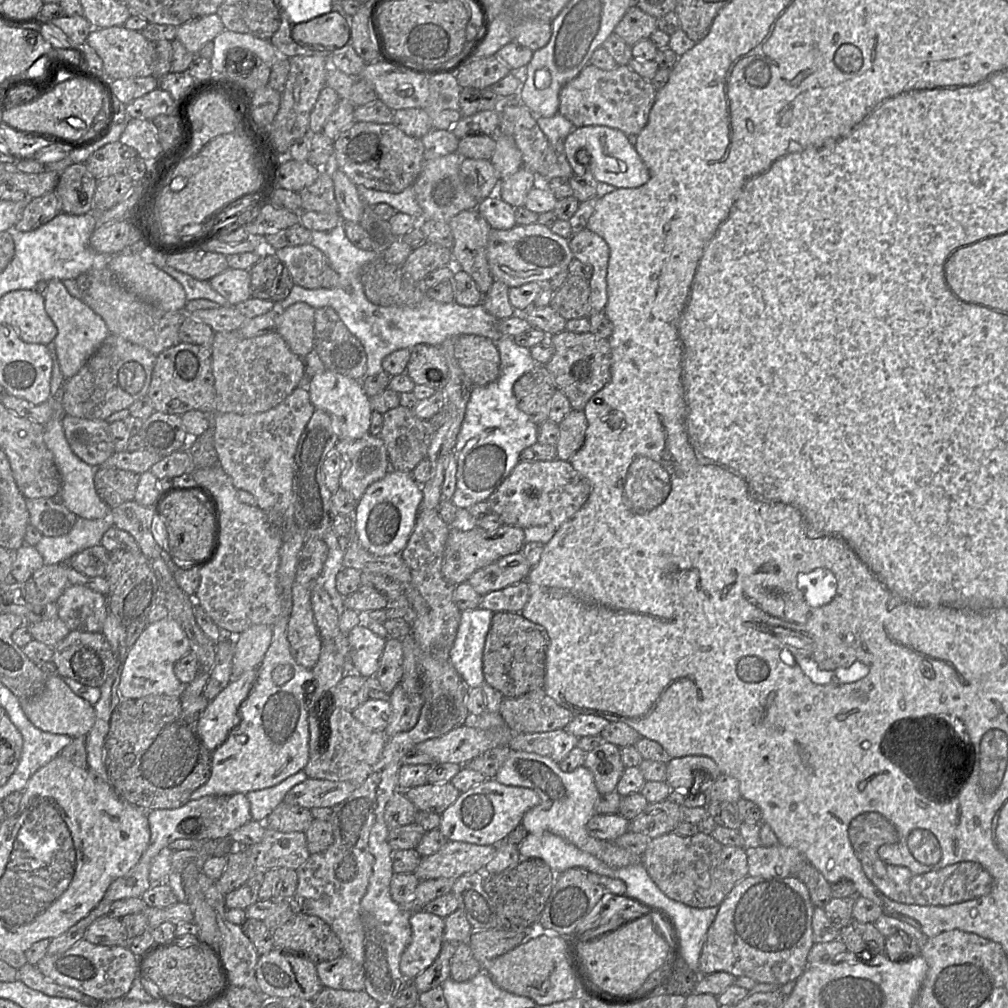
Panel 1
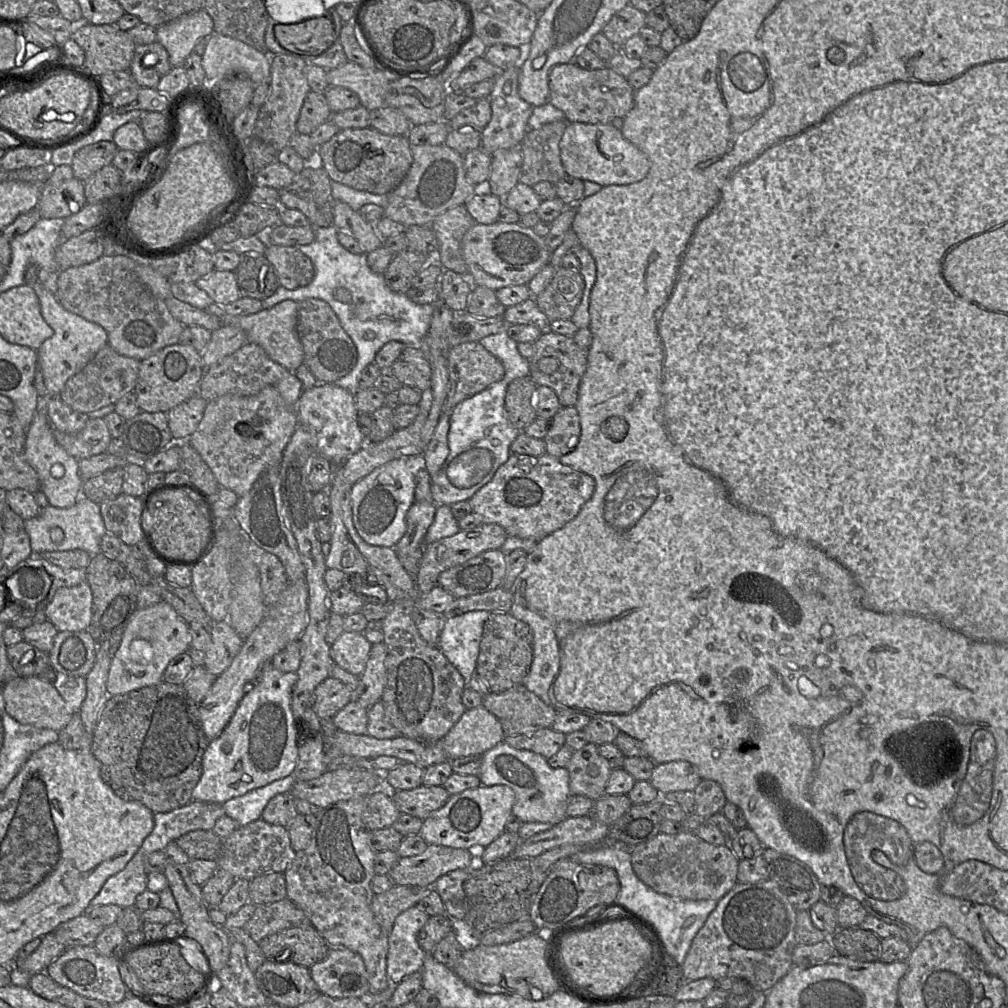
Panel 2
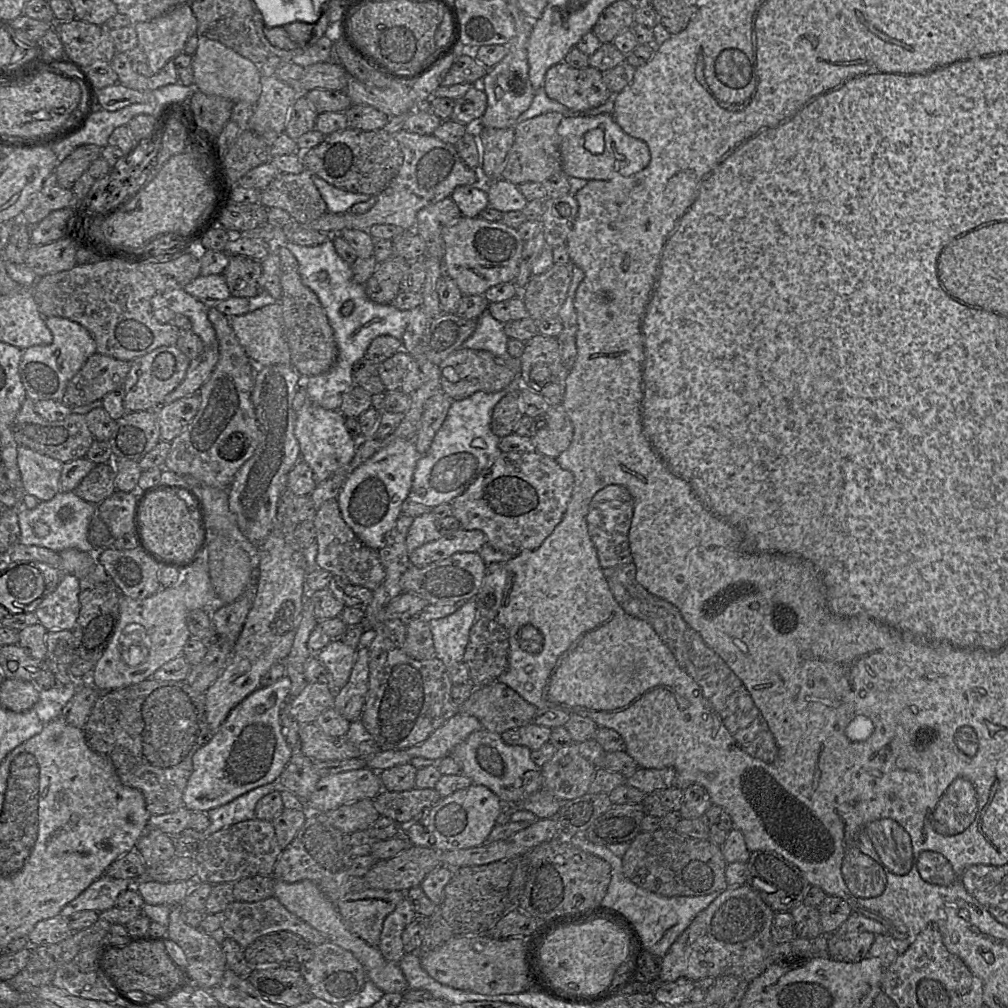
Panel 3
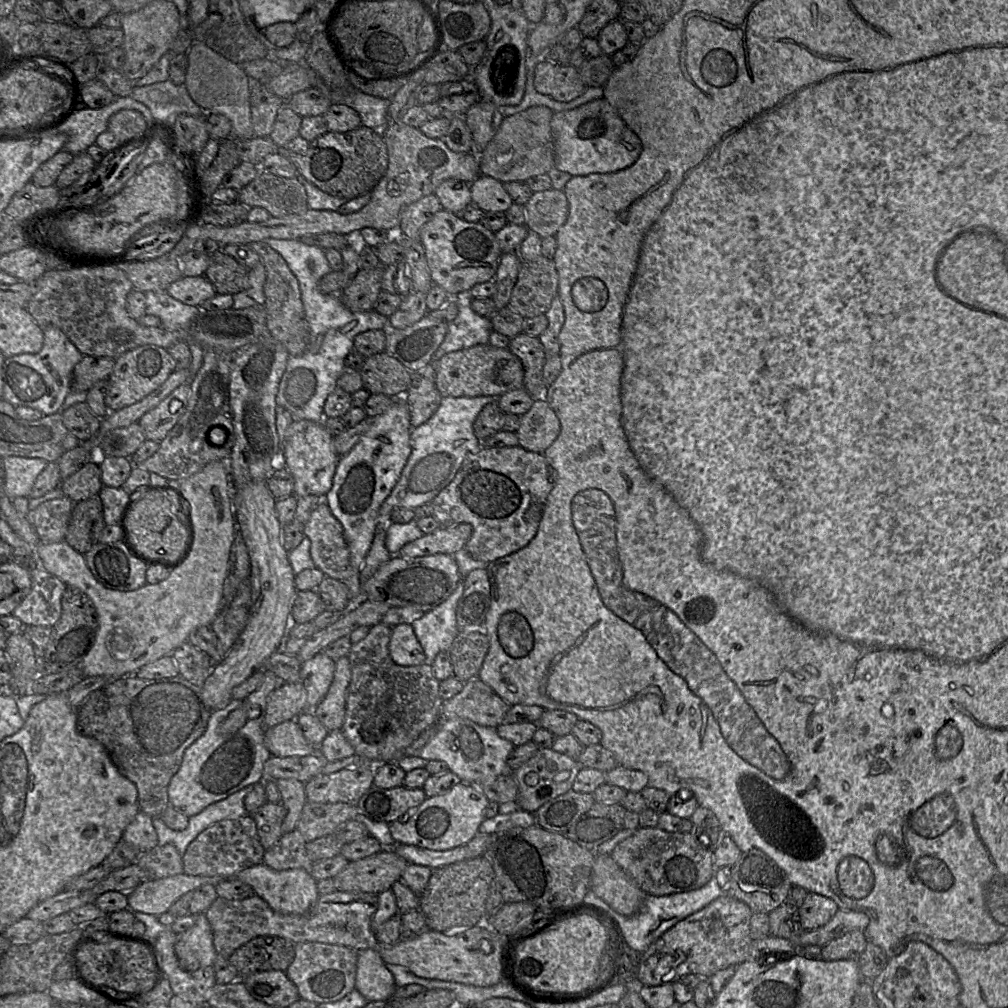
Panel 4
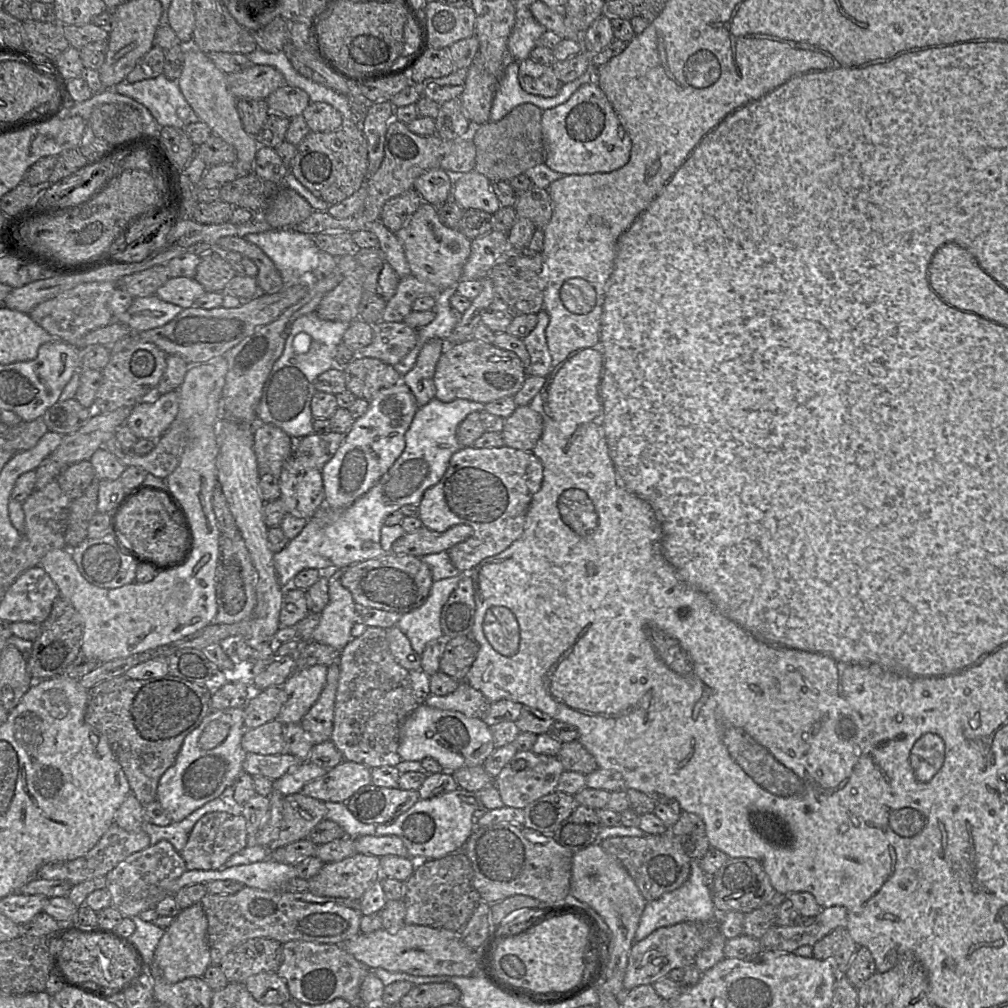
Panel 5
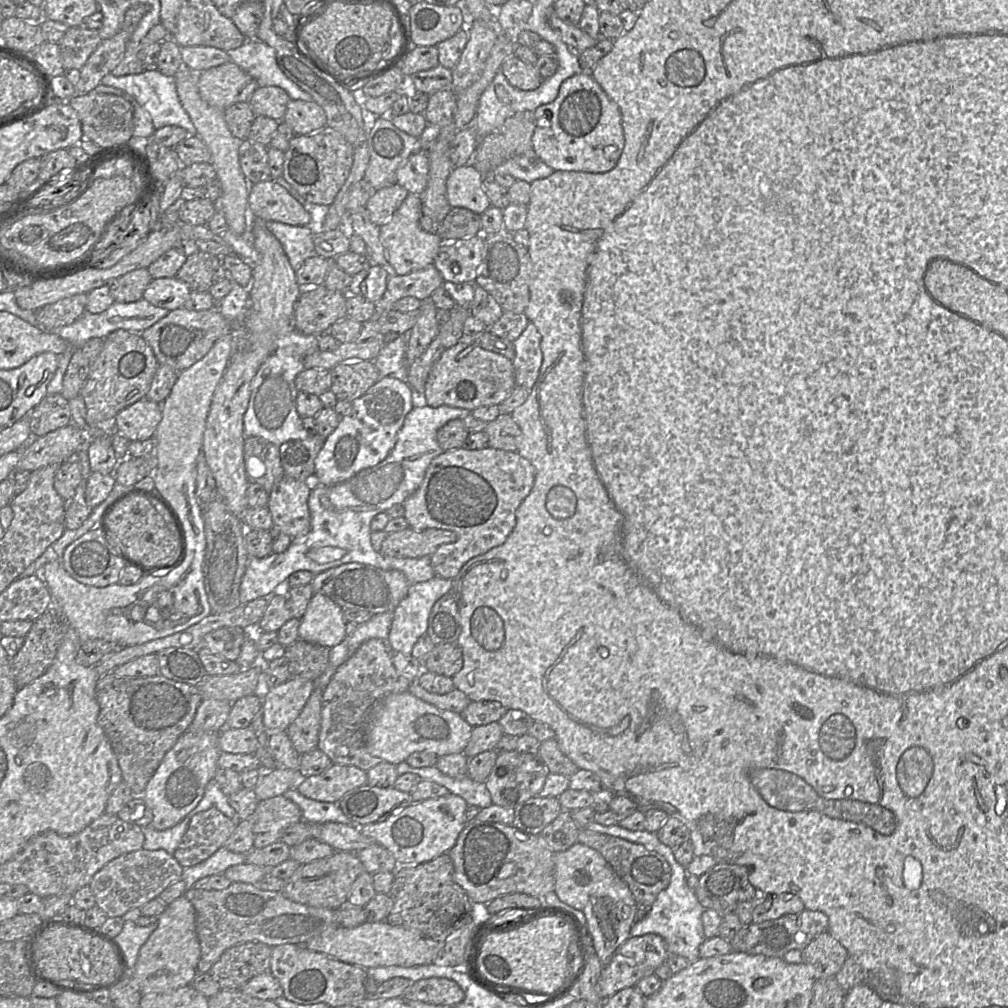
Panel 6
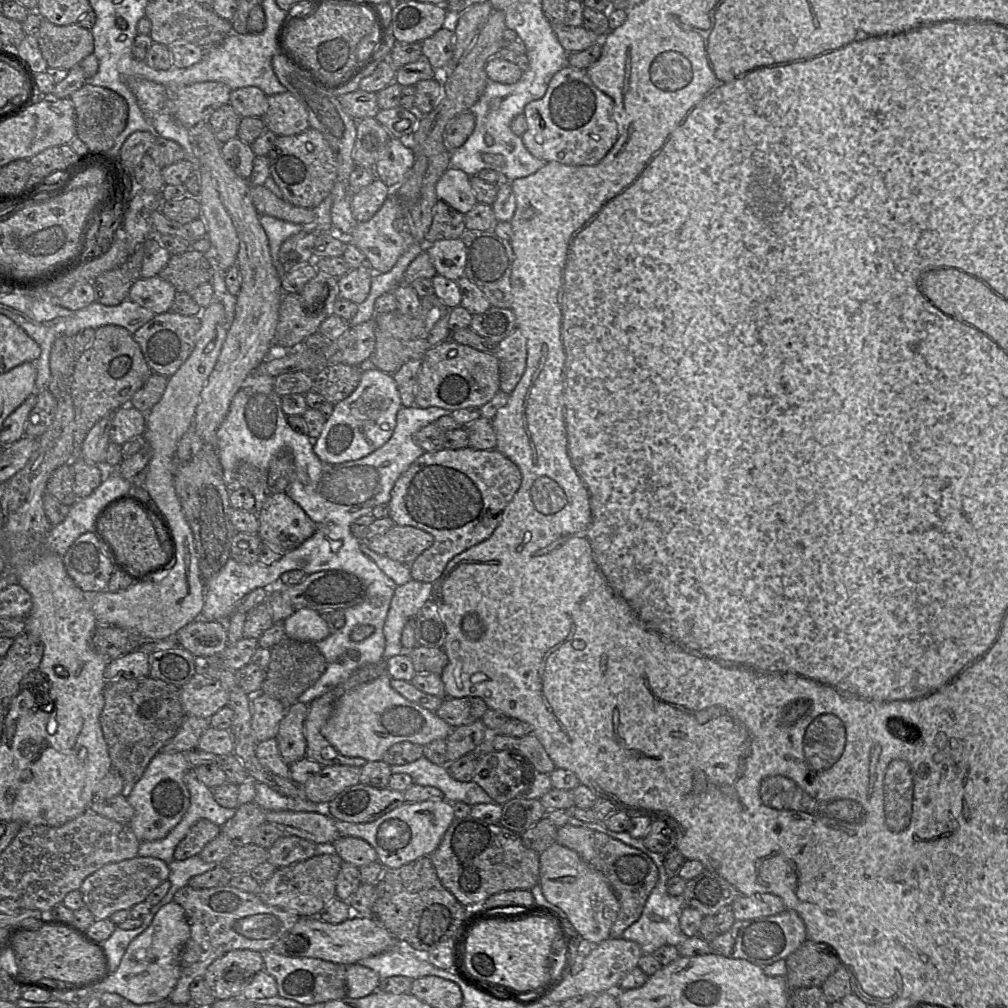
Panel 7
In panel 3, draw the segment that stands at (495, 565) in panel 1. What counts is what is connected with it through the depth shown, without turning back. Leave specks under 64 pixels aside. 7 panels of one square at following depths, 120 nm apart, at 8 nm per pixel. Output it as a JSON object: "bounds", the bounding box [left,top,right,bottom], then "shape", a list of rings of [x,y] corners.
{"bounds":[399,552,487,605],"shape":[[[460,552],[423,568],[411,565],[401,576],[399,585],[404,593],[413,593],[429,605],[448,605],[474,599],[479,592],[487,565],[477,552]]]}

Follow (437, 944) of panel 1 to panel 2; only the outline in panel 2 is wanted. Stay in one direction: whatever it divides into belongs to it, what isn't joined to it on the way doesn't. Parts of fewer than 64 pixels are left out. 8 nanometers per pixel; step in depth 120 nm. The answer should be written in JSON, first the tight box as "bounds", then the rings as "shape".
{"bounds":[387,906,429,984],"shape":[[[414,906],[396,918],[388,937],[387,976],[390,982],[399,984],[421,970],[427,953],[419,946],[417,936],[429,917]]]}

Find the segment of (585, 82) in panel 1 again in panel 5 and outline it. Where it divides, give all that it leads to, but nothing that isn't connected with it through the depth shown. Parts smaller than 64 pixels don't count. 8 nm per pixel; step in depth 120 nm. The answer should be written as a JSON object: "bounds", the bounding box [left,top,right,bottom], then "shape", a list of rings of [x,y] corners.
{"bounds":[518,58,563,98],"shape":[[[530,58],[519,62],[518,81],[526,92],[545,98],[556,96],[563,85],[552,66],[538,64]]]}

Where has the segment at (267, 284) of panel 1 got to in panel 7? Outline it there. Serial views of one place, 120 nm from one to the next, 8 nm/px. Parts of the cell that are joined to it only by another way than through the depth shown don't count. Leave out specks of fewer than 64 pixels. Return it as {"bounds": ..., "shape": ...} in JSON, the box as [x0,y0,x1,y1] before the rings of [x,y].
{"bounds":[158,250,214,293],"shape":[[[187,250],[171,255],[158,277],[169,282],[177,293],[190,293],[200,285],[210,283],[214,274],[214,262],[209,255]]]}

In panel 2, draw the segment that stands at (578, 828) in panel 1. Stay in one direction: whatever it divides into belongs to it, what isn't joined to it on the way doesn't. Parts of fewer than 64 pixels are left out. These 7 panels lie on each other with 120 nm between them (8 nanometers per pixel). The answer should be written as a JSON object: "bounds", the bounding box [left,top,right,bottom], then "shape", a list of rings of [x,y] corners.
{"bounds":[478,741,571,824],"shape":[[[505,741],[483,755],[478,776],[484,786],[506,785],[515,793],[512,815],[522,822],[548,822],[557,824],[567,818],[566,805],[571,796],[569,773],[566,768],[553,768],[547,760],[529,750],[514,749]]]}

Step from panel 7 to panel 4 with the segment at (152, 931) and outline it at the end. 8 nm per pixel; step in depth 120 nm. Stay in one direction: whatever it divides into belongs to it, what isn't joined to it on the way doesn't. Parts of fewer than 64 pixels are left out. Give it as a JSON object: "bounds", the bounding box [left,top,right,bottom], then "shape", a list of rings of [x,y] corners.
{"bounds":[175,912,217,972],"shape":[[[205,912],[197,914],[195,924],[177,935],[175,953],[182,969],[193,972],[214,964],[217,953]]]}

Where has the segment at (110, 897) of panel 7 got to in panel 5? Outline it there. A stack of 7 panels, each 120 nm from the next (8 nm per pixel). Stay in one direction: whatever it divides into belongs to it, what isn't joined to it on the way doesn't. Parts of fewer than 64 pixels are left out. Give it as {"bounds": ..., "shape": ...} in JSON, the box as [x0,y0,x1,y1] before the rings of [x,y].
{"bounds":[105,840,185,918],"shape":[[[166,840],[133,853],[105,875],[106,889],[112,897],[111,907],[118,910],[123,918],[132,918],[144,910],[154,909],[159,901],[169,895],[169,884],[185,871],[185,861]]]}

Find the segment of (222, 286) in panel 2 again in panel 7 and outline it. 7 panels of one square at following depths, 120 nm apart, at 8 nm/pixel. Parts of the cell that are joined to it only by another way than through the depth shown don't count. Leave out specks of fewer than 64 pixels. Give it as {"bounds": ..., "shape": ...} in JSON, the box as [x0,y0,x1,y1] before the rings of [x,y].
{"bounds":[128,276,177,314],"shape":[[[158,276],[139,278],[130,288],[128,299],[157,314],[168,312],[177,291]]]}

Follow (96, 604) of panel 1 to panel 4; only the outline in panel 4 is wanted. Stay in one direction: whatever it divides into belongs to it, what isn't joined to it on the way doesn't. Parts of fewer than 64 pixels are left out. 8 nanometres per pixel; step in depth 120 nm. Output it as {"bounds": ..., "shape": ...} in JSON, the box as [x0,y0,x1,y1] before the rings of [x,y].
{"bounds":[12,566,68,627],"shape":[[[28,566],[31,575],[31,589],[12,612],[25,626],[53,627],[61,617],[61,599],[68,586],[42,566]]]}

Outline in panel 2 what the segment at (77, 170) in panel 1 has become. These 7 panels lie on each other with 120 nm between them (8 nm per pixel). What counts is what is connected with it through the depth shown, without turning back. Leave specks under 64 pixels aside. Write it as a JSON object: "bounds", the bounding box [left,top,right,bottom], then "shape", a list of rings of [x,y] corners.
{"bounds":[36,165,86,218],"shape":[[[61,165],[50,169],[48,180],[41,186],[41,193],[36,205],[41,218],[68,218],[79,212],[86,204],[84,181],[77,179],[70,165]]]}

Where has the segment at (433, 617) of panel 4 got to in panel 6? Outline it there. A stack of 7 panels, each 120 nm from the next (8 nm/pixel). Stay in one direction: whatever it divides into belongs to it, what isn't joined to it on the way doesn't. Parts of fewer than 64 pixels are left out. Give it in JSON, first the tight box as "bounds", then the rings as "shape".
{"bounds":[388,577,452,654],"shape":[[[440,577],[411,584],[407,595],[393,611],[388,635],[388,645],[392,652],[411,654],[417,640],[427,632],[433,605],[451,588],[452,579]]]}

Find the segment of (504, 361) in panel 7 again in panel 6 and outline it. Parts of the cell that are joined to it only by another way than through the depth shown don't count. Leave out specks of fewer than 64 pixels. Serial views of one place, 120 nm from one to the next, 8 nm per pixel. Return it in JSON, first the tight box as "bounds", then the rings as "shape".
{"bounds":[512,322,543,389],"shape":[[[531,322],[524,332],[513,341],[515,357],[512,363],[517,387],[532,389],[536,383],[543,360],[540,342],[541,334]]]}

